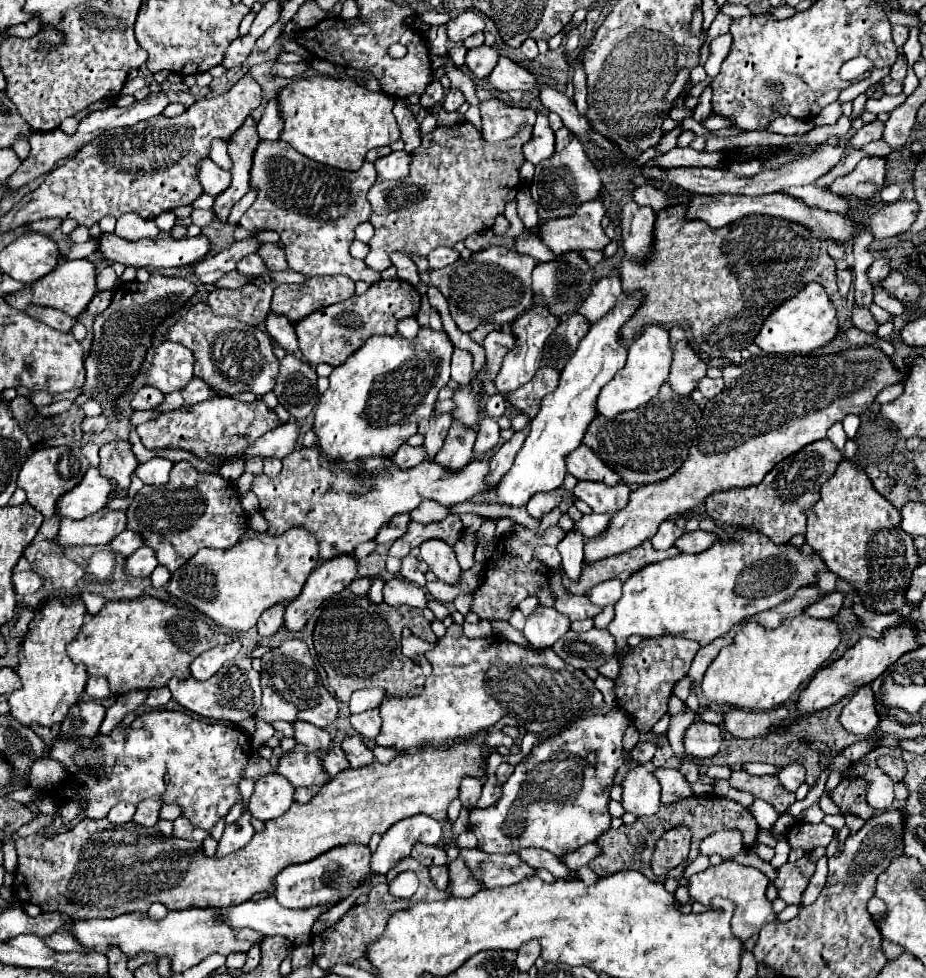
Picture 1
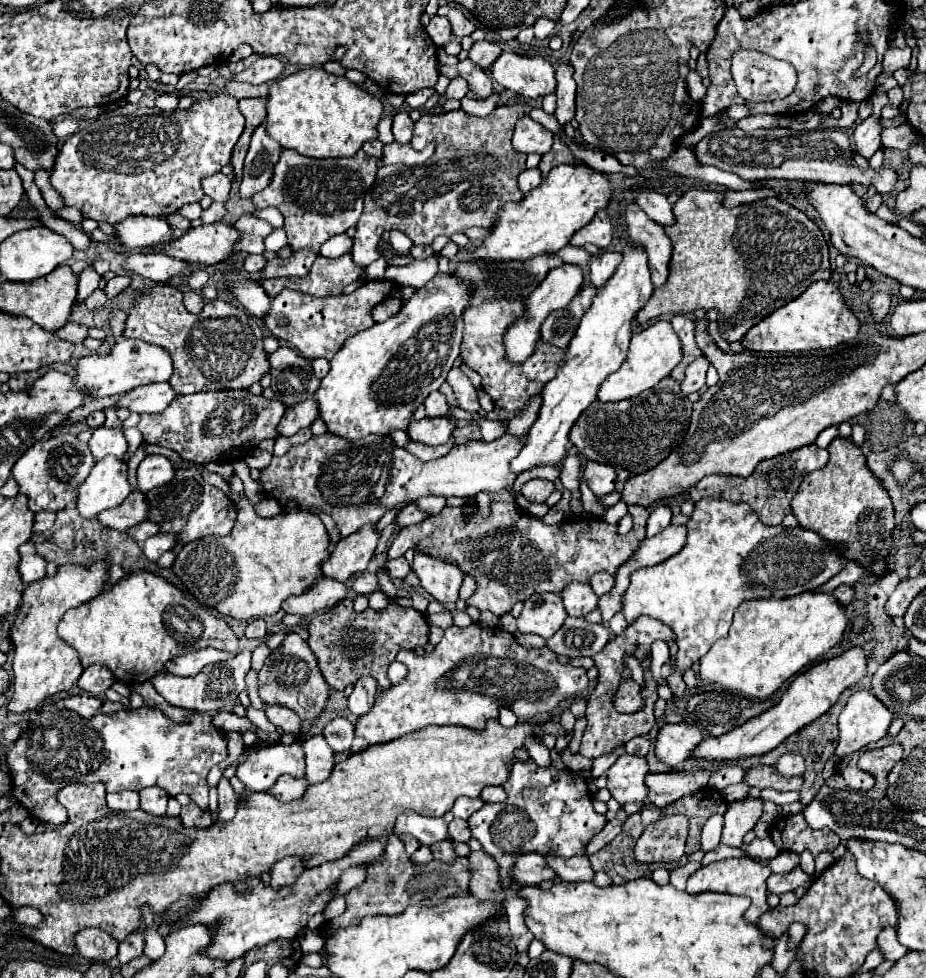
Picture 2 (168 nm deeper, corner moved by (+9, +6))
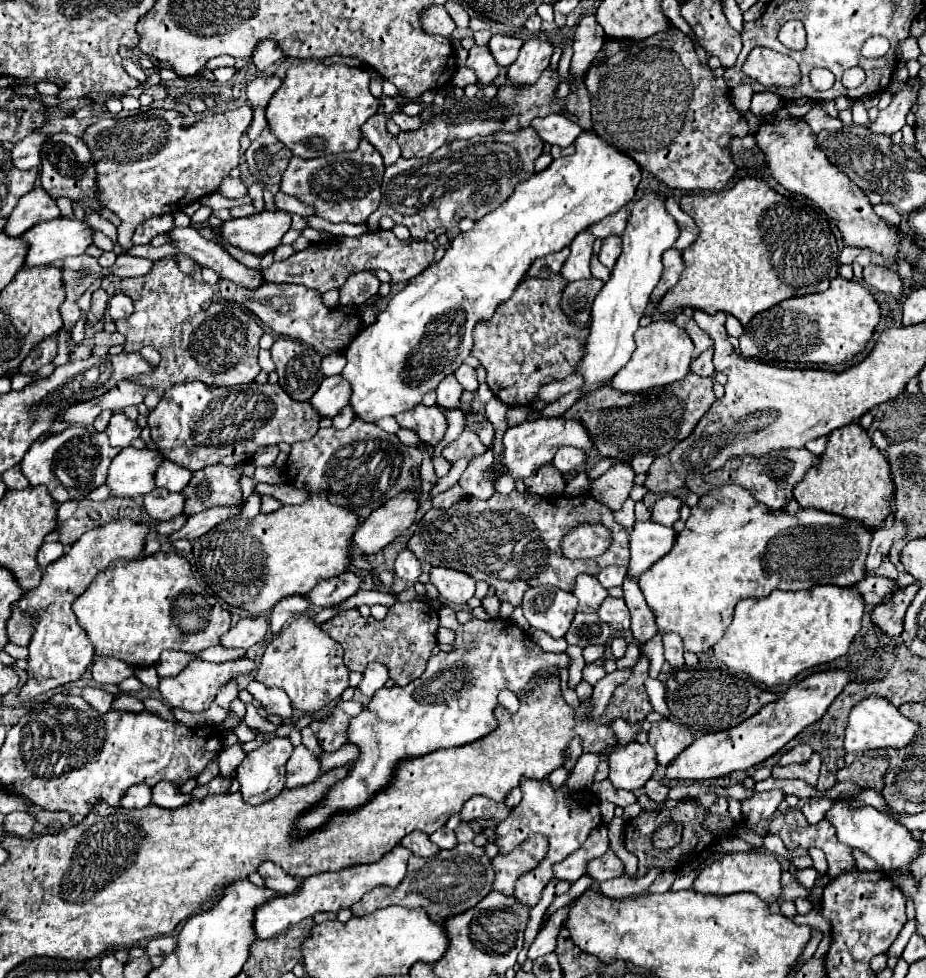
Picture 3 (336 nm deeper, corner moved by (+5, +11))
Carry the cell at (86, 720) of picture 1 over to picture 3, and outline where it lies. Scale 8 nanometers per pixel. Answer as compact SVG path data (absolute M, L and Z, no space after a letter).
M72 687L68 693L70 693L70 695L80 695L80 697L84 697L98 713L108 713L112 701L116 699L114 695L110 695L110 693L102 691L102 689L94 689L94 687L84 687L84 689Z

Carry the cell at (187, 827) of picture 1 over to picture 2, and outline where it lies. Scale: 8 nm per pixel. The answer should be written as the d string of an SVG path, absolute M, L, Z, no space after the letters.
M190 802L188 806L184 806L184 810L182 810L182 814L180 814L180 822L182 822L182 826L200 826L200 820L202 818L212 818L210 814L210 809L200 810L194 802Z

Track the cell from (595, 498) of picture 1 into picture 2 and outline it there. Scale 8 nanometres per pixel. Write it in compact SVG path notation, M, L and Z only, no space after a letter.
M568 456L564 460L560 480L562 480L564 488L568 488L570 492L580 490L580 458L578 456Z

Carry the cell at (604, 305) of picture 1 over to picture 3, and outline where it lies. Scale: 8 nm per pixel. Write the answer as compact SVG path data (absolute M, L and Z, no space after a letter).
M614 235L614 237L608 237L602 241L602 251L600 251L598 259L602 265L612 269L616 265L616 259L620 257L620 253L622 253L622 239L618 235Z

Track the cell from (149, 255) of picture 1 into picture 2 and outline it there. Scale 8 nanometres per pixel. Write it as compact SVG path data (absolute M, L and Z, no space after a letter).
M216 222L190 228L186 234L174 238L170 246L154 246L154 250L150 252L162 252L166 256L180 258L192 264L212 266L232 256L232 244L236 240L238 232L234 226Z

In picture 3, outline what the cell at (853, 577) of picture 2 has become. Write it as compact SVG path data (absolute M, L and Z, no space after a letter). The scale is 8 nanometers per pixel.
M894 521L890 527L878 529L870 543L870 555L866 559L866 569L874 571L882 563L882 559L888 557L892 543L900 541L900 537L906 537L906 533L908 533L906 521Z

